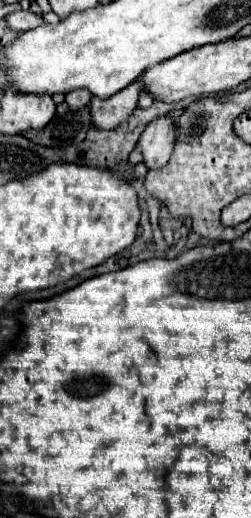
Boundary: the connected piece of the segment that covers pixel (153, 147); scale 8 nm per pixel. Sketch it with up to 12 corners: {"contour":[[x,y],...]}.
{"contour":[[156,118],[138,140],[142,162],[166,166],[174,118]]}

